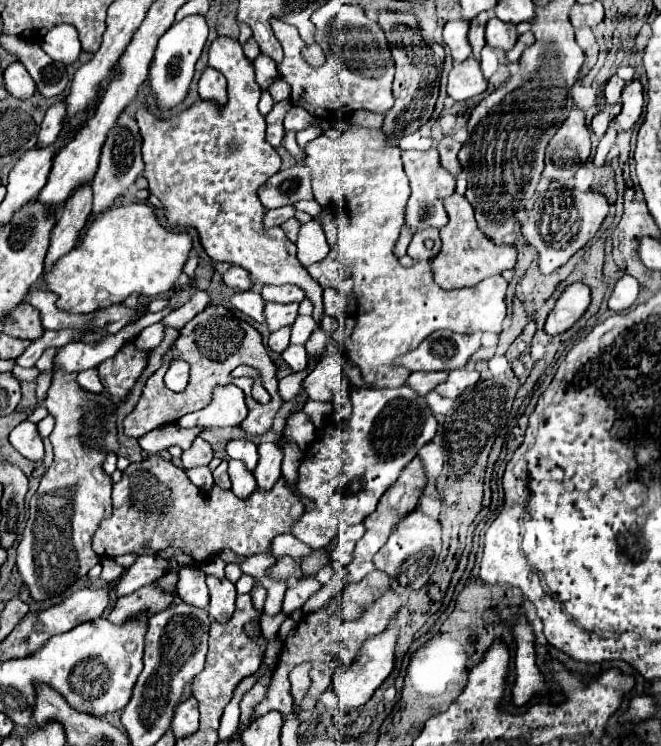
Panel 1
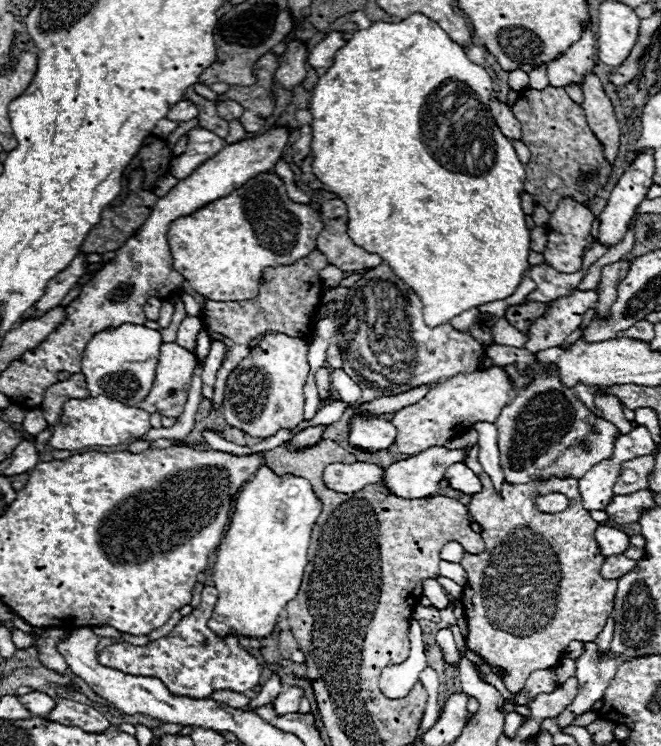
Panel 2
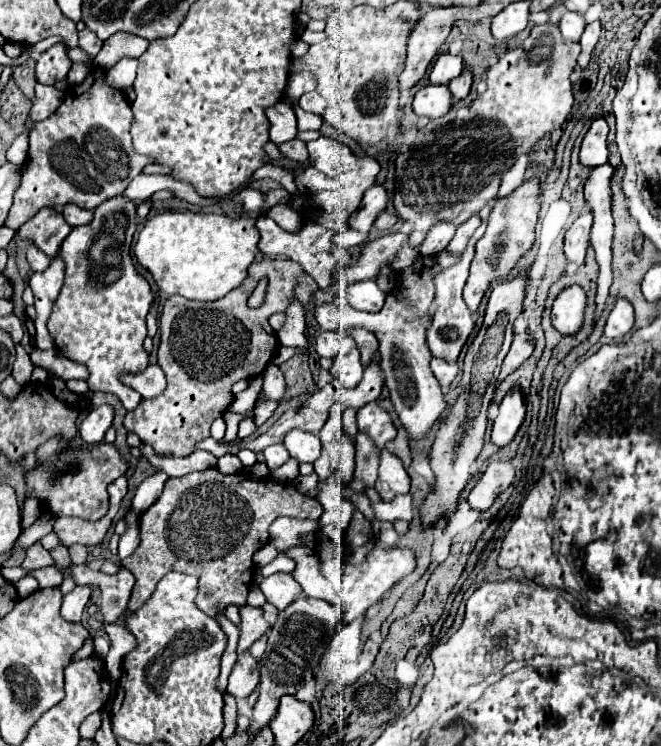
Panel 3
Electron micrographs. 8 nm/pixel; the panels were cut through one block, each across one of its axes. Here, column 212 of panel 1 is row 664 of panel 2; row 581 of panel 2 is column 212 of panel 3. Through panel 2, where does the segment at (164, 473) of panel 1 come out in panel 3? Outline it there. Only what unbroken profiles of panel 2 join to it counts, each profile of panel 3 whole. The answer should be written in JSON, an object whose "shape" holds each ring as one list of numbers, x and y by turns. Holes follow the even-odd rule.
{"shape":[[208,468,206,472,190,472,190,476,166,480,164,492,160,494,160,498,146,512,140,514,140,546,130,558,122,560,122,566,130,568,130,572,134,572,136,576,136,586,128,602,130,612,136,612,150,600,150,596,156,590,156,584,168,572,184,572,184,574,194,574,200,578,198,608,202,608,204,614,214,616,216,608,224,610,228,604,244,606,250,586,252,586,252,578,254,578,252,556,256,550,268,544,270,524,280,516,318,520,322,512,324,510,318,500,312,500,300,494,294,484,280,484,272,478,250,480,244,474,224,476,218,468]]}

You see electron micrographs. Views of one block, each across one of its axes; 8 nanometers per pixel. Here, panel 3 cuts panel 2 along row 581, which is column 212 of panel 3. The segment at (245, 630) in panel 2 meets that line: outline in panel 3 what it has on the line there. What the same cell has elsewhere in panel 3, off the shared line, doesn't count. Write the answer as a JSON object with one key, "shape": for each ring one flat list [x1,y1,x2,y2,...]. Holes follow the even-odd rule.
{"shape":[[164,212,146,220,134,246,134,254,138,262,152,272,160,290,168,296,180,294,188,300,212,302,224,298,246,280,250,264,260,254,258,242,260,236,250,218,202,212]]}

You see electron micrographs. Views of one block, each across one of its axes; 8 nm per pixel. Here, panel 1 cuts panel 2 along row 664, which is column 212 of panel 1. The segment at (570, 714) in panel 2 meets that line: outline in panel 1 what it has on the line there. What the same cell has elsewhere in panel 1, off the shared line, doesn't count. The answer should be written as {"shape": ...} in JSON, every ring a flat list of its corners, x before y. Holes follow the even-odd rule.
{"shape":[[206,576,206,586,210,590,210,606,208,606,210,618,218,622,230,620,230,616,234,614,234,602,236,602,234,584,228,582,226,578,220,580,214,576]]}

